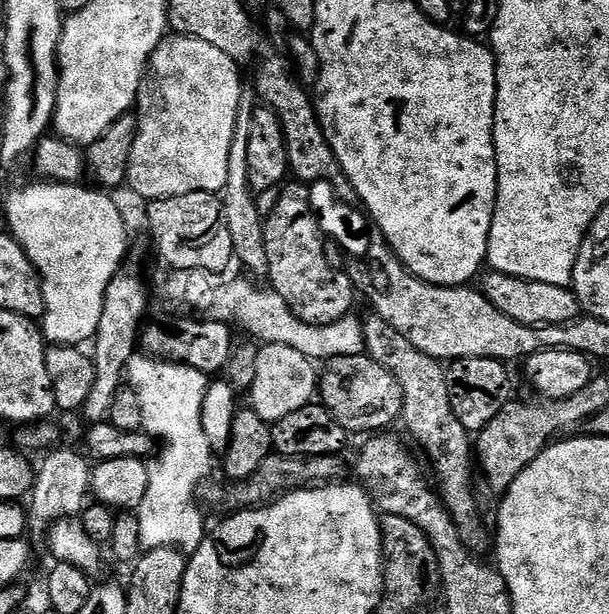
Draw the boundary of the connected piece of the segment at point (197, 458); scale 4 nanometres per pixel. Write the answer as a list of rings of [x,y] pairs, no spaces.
[[[138,352],[133,355],[132,360],[129,362],[127,382],[139,396],[139,405],[143,408],[143,424],[141,425],[141,430],[146,434],[150,434],[150,436],[158,443],[165,442],[165,447],[163,447],[162,450],[160,447],[160,449],[156,451],[155,457],[149,462],[147,496],[143,496],[143,504],[139,504],[139,508],[135,511],[137,519],[139,520],[139,540],[141,541],[141,549],[142,551],[146,551],[154,550],[155,548],[171,548],[172,550],[180,550],[181,553],[186,556],[192,556],[192,554],[199,548],[199,544],[204,540],[207,533],[205,518],[201,515],[200,508],[197,507],[197,485],[199,485],[200,482],[208,480],[209,473],[213,470],[213,461],[215,461],[215,455],[211,448],[211,444],[207,444],[207,432],[203,432],[203,416],[201,415],[203,396],[207,392],[210,379],[203,372],[199,372],[190,366],[183,366],[180,362],[167,362],[156,356],[150,356],[144,352]]]

